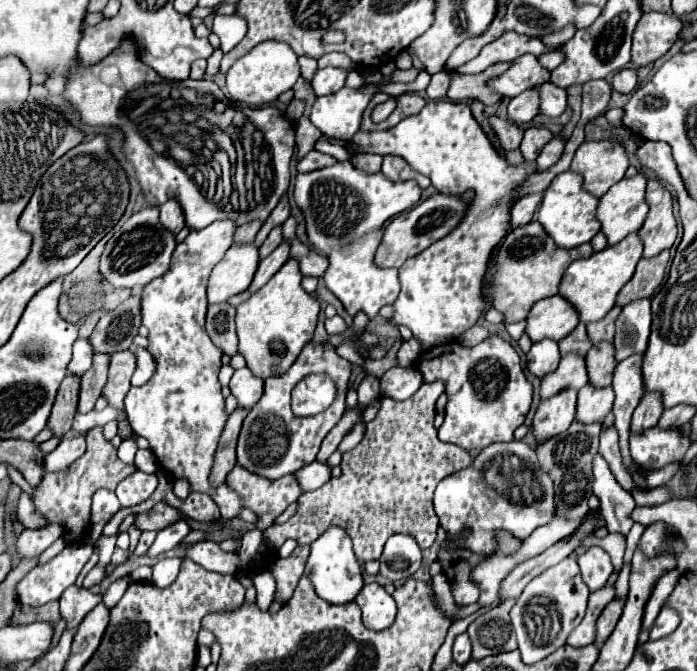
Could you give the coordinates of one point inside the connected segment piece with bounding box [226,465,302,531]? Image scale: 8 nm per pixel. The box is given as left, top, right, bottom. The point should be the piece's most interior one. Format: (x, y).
(267, 499)

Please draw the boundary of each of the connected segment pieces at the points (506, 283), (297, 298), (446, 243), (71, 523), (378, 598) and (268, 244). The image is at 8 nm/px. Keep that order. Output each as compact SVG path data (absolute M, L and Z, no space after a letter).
M530 221L522 227L512 229L504 241L496 247L490 269L492 269L492 279L490 279L490 305L496 307L504 315L504 323L518 323L526 319L530 307L546 297L552 297L558 293L558 283L562 279L562 273L570 265L570 261L590 257L592 247L590 243L578 245L574 249L562 249L550 241L546 231L538 221Z
M288 259L258 293L254 293L236 309L238 351L246 359L248 369L260 379L286 373L286 369L300 355L302 347L312 341L320 305L300 287L300 279L302 273L298 263Z
M448 99L428 101L420 113L402 119L388 131L358 131L352 137L352 145L362 153L402 157L412 169L426 175L438 193L458 195L468 189L476 193L476 203L470 205L470 213L466 213L454 233L448 233L420 255L406 259L398 269L402 289L394 301L394 315L388 319L396 327L408 327L424 351L460 337L484 311L482 277L492 249L510 229L510 193L534 171L534 163L522 163L520 167L508 165L472 117L470 107Z
M94 427L86 433L86 445L88 445L86 453L76 461L74 467L68 469L68 473L44 473L40 485L34 487L34 493L30 497L36 511L42 513L48 525L52 523L62 525L64 539L68 543L86 541L90 531L90 501L94 491L100 487L114 491L122 479L136 471L136 467L126 465L116 457L116 449L110 445L110 441L104 439L100 427Z
M378 583L364 585L354 599L362 609L362 621L372 631L384 631L396 621L396 601L394 597Z
M278 227L278 229L272 229L270 231L270 235L266 237L266 241L260 245L260 249L258 249L258 253L260 253L260 259L264 259L264 257L268 257L278 245L282 243L282 229Z

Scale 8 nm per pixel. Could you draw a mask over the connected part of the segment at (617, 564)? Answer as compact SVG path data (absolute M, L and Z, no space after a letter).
M608 533L604 538L591 535L586 538L581 545L586 548L592 545L604 547L604 551L610 553L610 557L612 557L614 573L620 573L620 569L622 569L623 566L624 549L626 549L626 537L624 537L624 535L620 535L620 533Z

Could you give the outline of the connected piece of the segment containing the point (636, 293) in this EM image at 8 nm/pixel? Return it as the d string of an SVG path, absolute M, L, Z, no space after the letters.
M662 251L658 257L652 259L640 259L634 277L620 289L616 305L624 307L634 299L654 297L654 293L658 293L658 289L664 283L666 267L668 267L668 251Z

